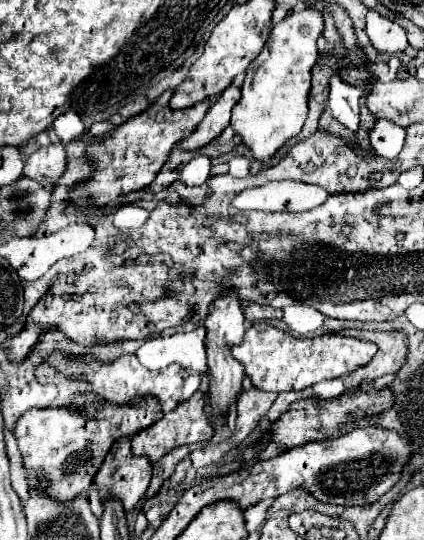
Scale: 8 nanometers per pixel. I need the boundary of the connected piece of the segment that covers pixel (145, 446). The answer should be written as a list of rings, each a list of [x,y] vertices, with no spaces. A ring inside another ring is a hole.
[[[196,391],[190,399],[182,401],[174,411],[164,413],[164,417],[160,421],[156,421],[154,425],[138,431],[132,437],[132,451],[134,451],[134,455],[144,455],[152,463],[156,463],[160,457],[164,457],[166,453],[170,453],[174,447],[210,441],[212,435],[214,435],[214,429],[212,429],[212,423],[208,421],[208,417],[204,413],[204,403],[206,403],[204,401],[204,393]]]

